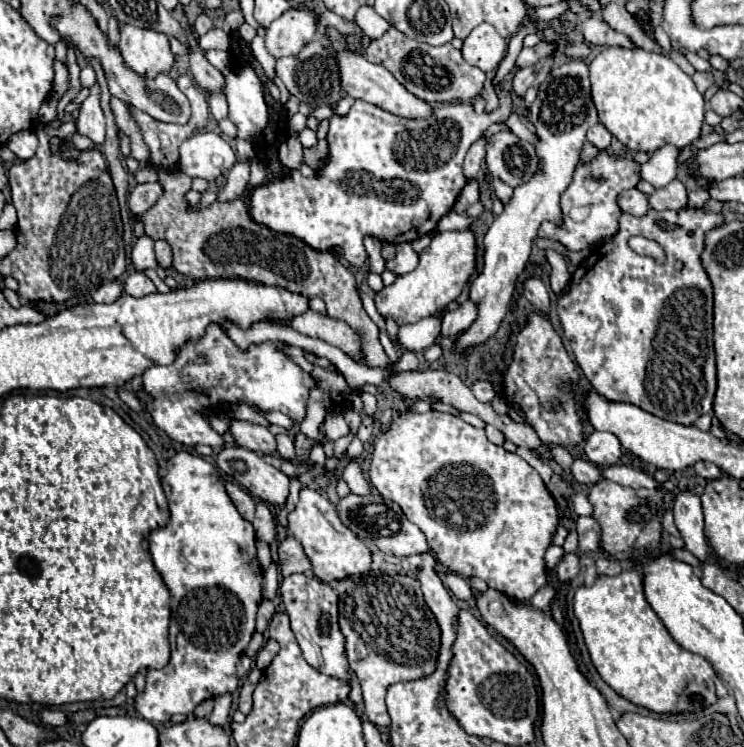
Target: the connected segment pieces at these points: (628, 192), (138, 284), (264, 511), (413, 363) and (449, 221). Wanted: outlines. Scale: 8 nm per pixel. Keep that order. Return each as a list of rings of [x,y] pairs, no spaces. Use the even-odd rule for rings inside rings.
[[[625,189],[617,197],[617,205],[623,213],[631,213],[635,217],[643,217],[649,211],[649,201],[647,195],[641,193],[639,189]]]
[[[135,271],[127,277],[125,281],[125,291],[133,297],[145,297],[149,293],[157,293],[157,287],[153,285],[153,281],[149,277],[145,277],[143,273]]]
[[[257,503],[253,527],[255,527],[257,541],[263,541],[267,545],[273,543],[273,539],[275,539],[275,519],[271,515],[271,509],[265,503]]]
[[[405,351],[403,357],[397,361],[397,371],[411,371],[411,369],[417,369],[419,367],[419,361],[417,361],[417,355],[413,351]]]
[[[449,213],[439,221],[439,231],[467,231],[473,229],[473,223],[477,221],[477,217],[469,217],[469,215],[457,215],[457,213]]]

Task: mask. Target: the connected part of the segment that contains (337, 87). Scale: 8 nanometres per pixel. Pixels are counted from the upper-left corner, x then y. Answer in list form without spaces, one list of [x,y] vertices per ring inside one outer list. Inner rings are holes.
[[[327,33],[309,43],[299,55],[277,59],[275,73],[291,95],[295,95],[299,101],[309,103],[311,107],[329,105],[335,109],[337,101],[341,99],[341,79],[339,79],[339,65],[335,59],[335,39]]]

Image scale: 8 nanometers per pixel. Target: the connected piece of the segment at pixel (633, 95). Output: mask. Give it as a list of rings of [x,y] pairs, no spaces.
[[[603,47],[589,65],[589,79],[599,121],[627,149],[651,153],[665,143],[683,149],[699,137],[705,115],[703,95],[697,91],[693,79],[667,55],[643,49]]]

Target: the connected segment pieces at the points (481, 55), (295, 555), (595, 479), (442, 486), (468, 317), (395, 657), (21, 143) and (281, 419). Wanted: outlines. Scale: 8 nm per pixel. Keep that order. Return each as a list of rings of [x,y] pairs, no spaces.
[[[481,23],[463,41],[461,53],[463,53],[467,63],[489,73],[489,71],[497,69],[497,65],[505,57],[507,41],[495,31],[493,25]]]
[[[291,535],[285,537],[285,541],[281,541],[279,545],[279,569],[283,577],[289,577],[293,573],[311,573],[311,563],[303,547]]]
[[[577,459],[571,469],[573,469],[575,479],[579,483],[585,483],[585,485],[595,485],[595,483],[599,483],[603,479],[601,469],[595,463],[587,461],[587,459]]]
[[[427,411],[427,413],[401,413],[399,417],[393,419],[393,423],[389,425],[389,429],[375,441],[375,449],[373,449],[373,457],[371,457],[371,485],[383,495],[389,497],[391,501],[399,503],[403,513],[407,515],[409,521],[413,521],[427,537],[427,543],[431,547],[431,551],[435,553],[437,561],[443,563],[445,567],[449,567],[451,571],[459,573],[461,577],[481,577],[489,587],[503,591],[505,595],[509,595],[511,599],[519,599],[519,601],[527,601],[531,599],[547,581],[547,567],[543,561],[543,555],[547,551],[547,547],[551,545],[551,537],[559,525],[559,513],[555,507],[555,499],[551,497],[551,493],[547,491],[543,479],[539,477],[539,473],[525,461],[521,459],[517,453],[509,453],[505,451],[501,445],[491,443],[485,437],[483,429],[477,429],[465,421],[461,421],[459,417],[451,415],[451,413],[439,413],[439,411]]]
[[[467,299],[461,303],[459,309],[447,313],[441,323],[441,337],[455,337],[457,333],[465,331],[477,317],[477,307]]]
[[[359,575],[337,581],[339,625],[347,639],[349,665],[363,687],[365,713],[377,727],[389,727],[385,693],[393,683],[415,681],[435,673],[441,629],[423,601],[421,585],[407,575]]]
[[[27,129],[25,133],[15,133],[9,141],[7,147],[19,157],[19,159],[29,159],[37,151],[37,135],[35,131]]]
[[[267,411],[267,413],[263,413],[263,417],[269,421],[269,423],[275,423],[275,425],[281,425],[281,427],[285,427],[285,429],[289,429],[289,427],[293,427],[293,421],[287,417],[287,415],[283,415],[283,413],[279,413],[279,411]]]

